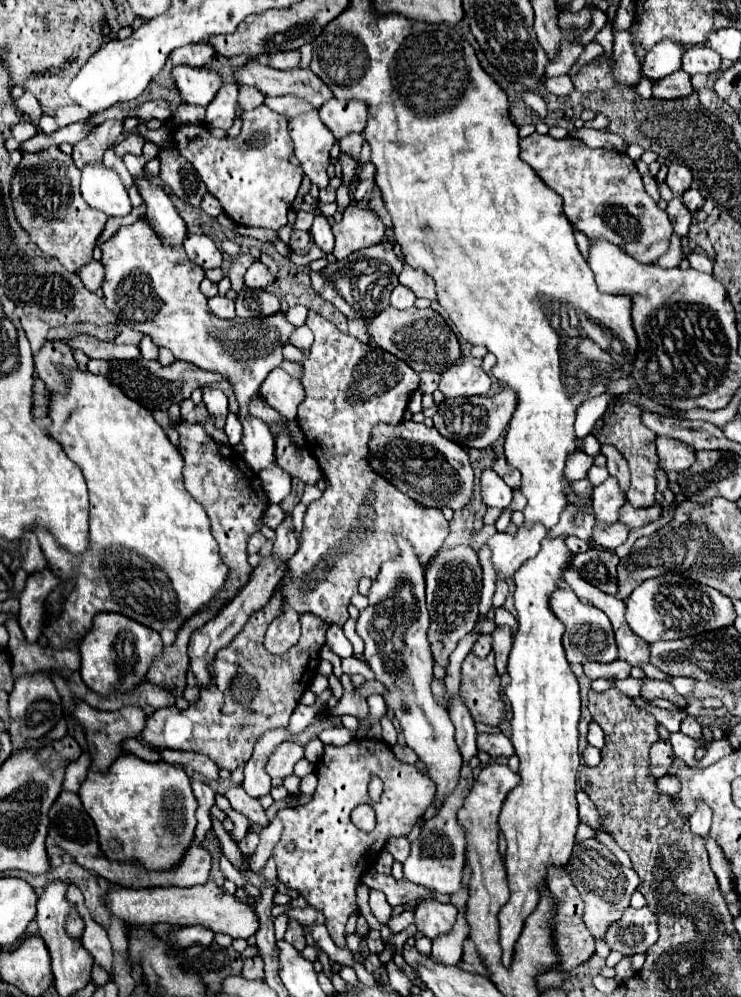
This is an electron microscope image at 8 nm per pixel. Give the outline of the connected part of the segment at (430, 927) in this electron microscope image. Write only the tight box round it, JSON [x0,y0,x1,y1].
[415,901,457,941]

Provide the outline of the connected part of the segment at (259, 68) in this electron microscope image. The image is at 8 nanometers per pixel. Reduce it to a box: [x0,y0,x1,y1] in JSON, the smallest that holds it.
[233,61,333,109]

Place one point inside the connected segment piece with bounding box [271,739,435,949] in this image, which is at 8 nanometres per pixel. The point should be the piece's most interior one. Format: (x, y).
(331, 855)

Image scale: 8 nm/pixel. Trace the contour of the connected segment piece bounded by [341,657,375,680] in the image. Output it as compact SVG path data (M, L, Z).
M354 657L343 658L341 660L341 667L343 672L357 672L357 674L365 676L366 680L373 680L375 678L375 675L373 671L371 671L370 667L366 663L364 664L364 662L361 662Z

